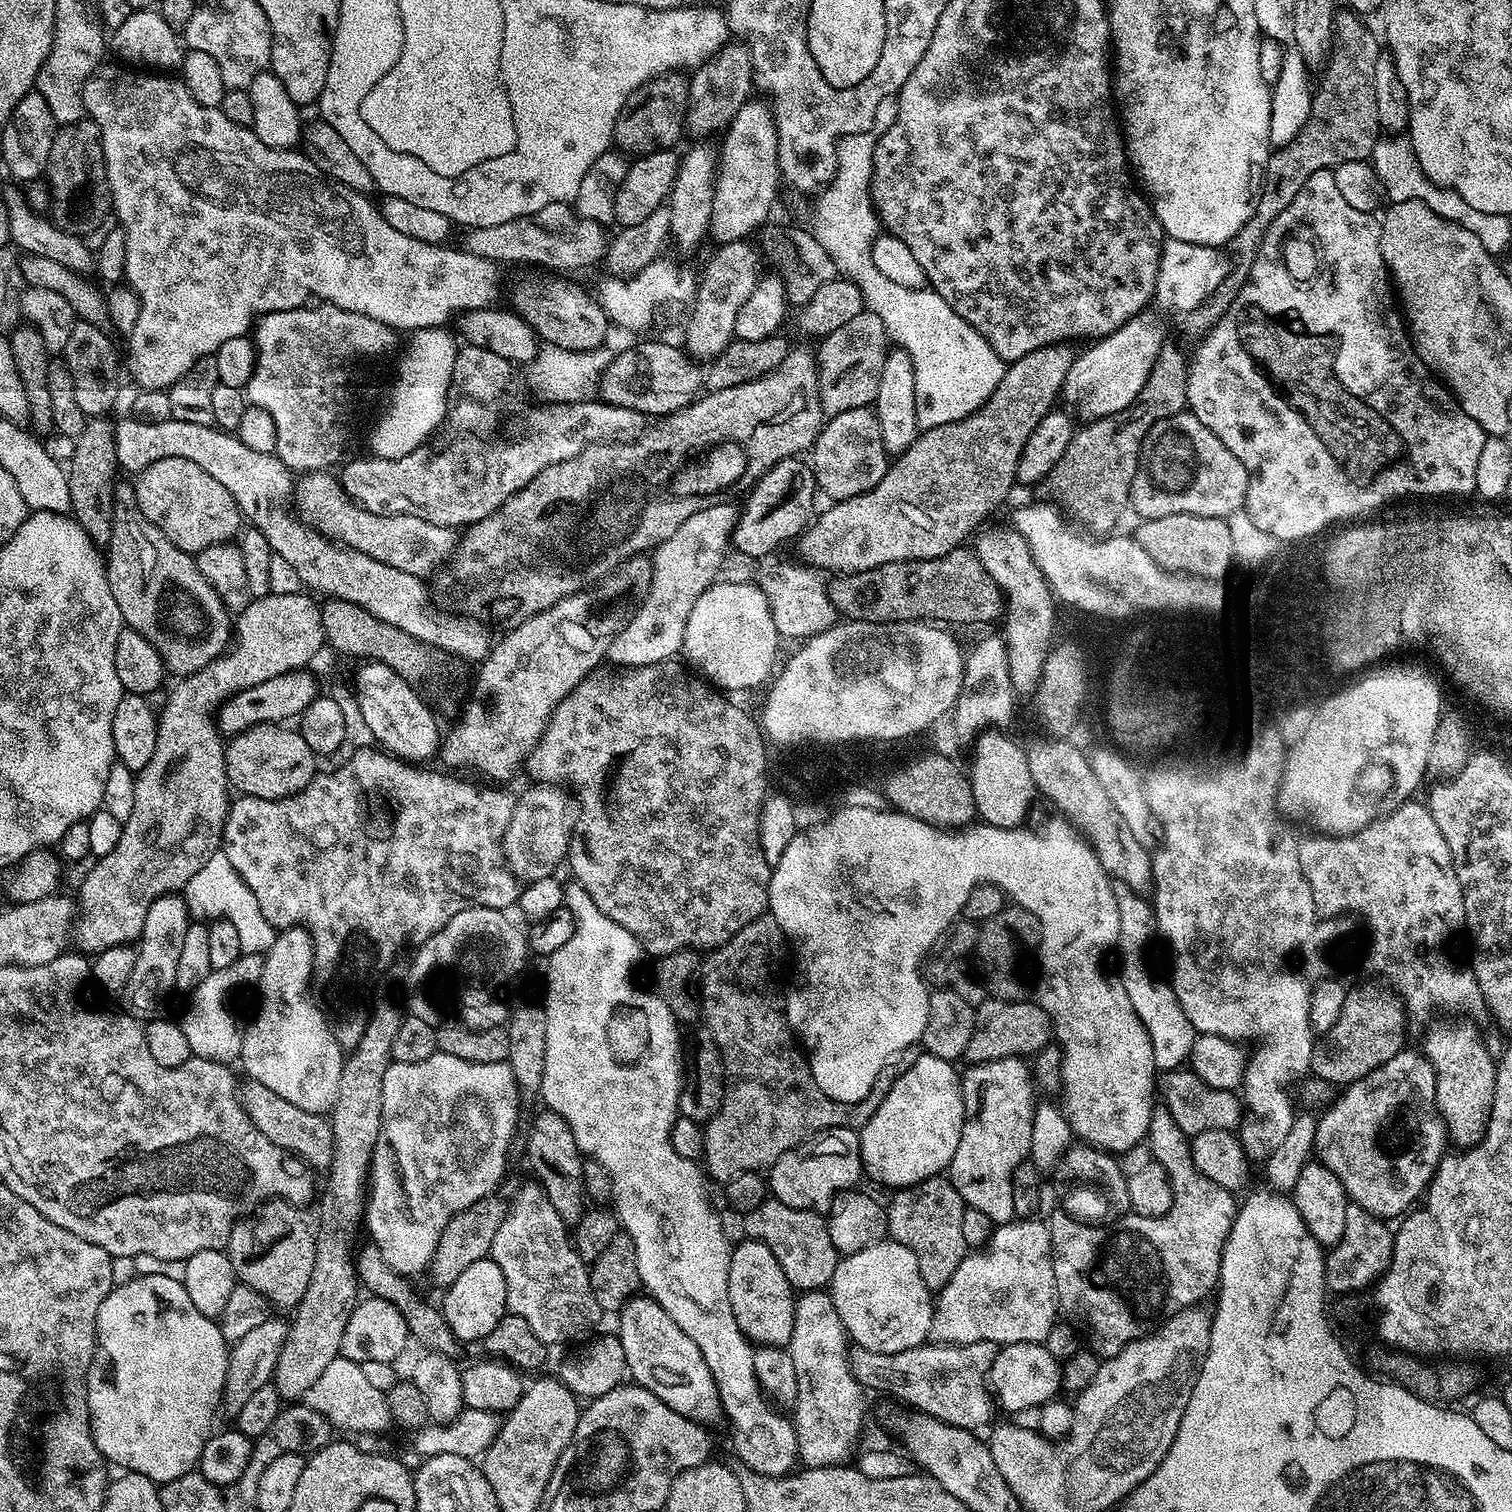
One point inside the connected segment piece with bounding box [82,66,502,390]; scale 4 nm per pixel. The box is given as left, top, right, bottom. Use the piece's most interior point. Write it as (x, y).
(220, 229)

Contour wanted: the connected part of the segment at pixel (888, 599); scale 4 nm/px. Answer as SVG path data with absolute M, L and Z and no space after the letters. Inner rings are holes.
M961 546L950 550L946 554L942 554L938 558L930 558L929 560L903 560L902 562L890 562L882 566L874 566L870 570L862 570L861 572L849 572L847 574L837 575L829 581L827 585L828 597L830 602L834 602L837 613L841 617L850 620L865 620L866 622L890 622L891 620L923 620L925 622L939 622L944 626L953 626L952 624L988 624L991 620L999 621L1005 610L1005 598L1000 591L994 579L990 578L990 574L983 569L982 564L975 556L972 550Z

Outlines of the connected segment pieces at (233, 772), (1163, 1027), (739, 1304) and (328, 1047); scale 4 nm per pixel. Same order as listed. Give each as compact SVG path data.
M279 723L258 724L231 737L224 745L224 772L229 785L236 784L235 791L254 798L286 798L298 794L301 788L310 786L318 774L318 757L306 738L292 726Z
M1117 883L1115 889L1120 915L1118 949L1120 948L1120 956L1124 959L1124 965L1118 972L1118 978L1124 984L1126 994L1130 994L1130 1006L1134 1006L1142 1026L1146 1026L1146 1030L1150 1034L1154 1066L1160 1072L1174 1072L1183 1069L1198 1033L1196 1027L1190 1022L1190 1018L1186 1018L1186 1014L1180 1009L1180 1003L1171 983L1167 979L1159 980L1148 969L1148 960L1144 957L1144 951L1148 948L1148 939L1154 936L1154 917L1149 901L1132 892L1123 883Z
M745 1238L732 1248L728 1293L734 1318L753 1345L782 1348L790 1344L798 1296L786 1278L786 1270L778 1266L778 1258L774 1258L770 1246Z
M303 926L286 928L277 931L276 941L272 943L264 956L262 974L258 981L260 988L260 1009L252 1020L252 1025L244 1028L244 1041L238 1057L239 1063L244 1063L247 1075L251 1079L262 1082L274 1090L286 1102L294 1102L294 1106L302 1106L302 1110L331 1113L338 1098L338 1082L342 1078L342 1070L346 1059L345 1049L336 1041L336 1034L330 1020L324 1017L324 1012L314 1001L304 1001L308 992L308 979L313 979L312 971L312 937Z

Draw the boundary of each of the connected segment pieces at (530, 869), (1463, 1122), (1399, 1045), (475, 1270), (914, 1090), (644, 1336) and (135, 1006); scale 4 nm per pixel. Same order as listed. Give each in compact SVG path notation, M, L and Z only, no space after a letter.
M539 782L533 783L531 786L533 788L528 788L524 793L516 796L514 814L510 818L510 826L506 828L504 835L504 857L508 863L508 869L516 875L517 881L520 882L546 878L557 871L555 868L559 864L565 863L572 834L576 830L578 815L578 801L567 787Z
M1444 1024L1441 1028L1432 1028L1424 1038L1423 1055L1434 1066L1436 1071L1436 1108L1444 1122L1446 1136L1456 1146L1471 1146L1477 1144L1488 1125L1488 1115L1494 1102L1494 1086L1496 1085L1497 1061L1492 1060L1480 1032L1472 1024Z
M1362 984L1349 989L1337 1021L1319 1037L1312 1049L1309 1071L1315 1079L1333 1086L1347 1086L1403 1051L1408 1023L1404 1003L1395 991L1376 984Z
M491 1258L478 1262L470 1262L454 1283L447 1285L442 1303L442 1311L450 1330L461 1342L476 1340L482 1342L498 1326L498 1322L509 1311L507 1304L507 1284L503 1278L502 1269Z
M921 1054L910 1070L906 1070L893 1082L893 1088L878 1110L859 1129L860 1153L867 1179L869 1176L870 1179L892 1188L891 1190L899 1190L931 1176L941 1175L947 1169L954 1158L954 1150L958 1150L964 1125L964 1095L960 1089L962 1076L958 1068L956 1072L956 1067L953 1061Z
M637 1294L631 1300L627 1300L623 1308L619 1309L619 1316L618 1335L626 1354L627 1375L635 1383L650 1390L658 1398L662 1398L662 1402L666 1402L666 1406L678 1410L680 1414L691 1420L696 1420L705 1426L712 1426L716 1419L721 1419L720 1390L712 1377L710 1366L706 1364L706 1358L702 1356L702 1350L698 1350L698 1346L694 1346L694 1338L690 1338L690 1334L686 1334L682 1330L682 1326L678 1326L678 1322L674 1322L674 1318L670 1318L670 1314L666 1314L664 1307L647 1294Z
M180 894L160 896L152 903L150 910L146 910L134 970L130 970L130 978L119 989L123 1015L137 1022L147 1022L161 1015L160 1003L167 998L168 991L176 988L178 953L182 951L182 941L186 939L189 923L188 904Z

